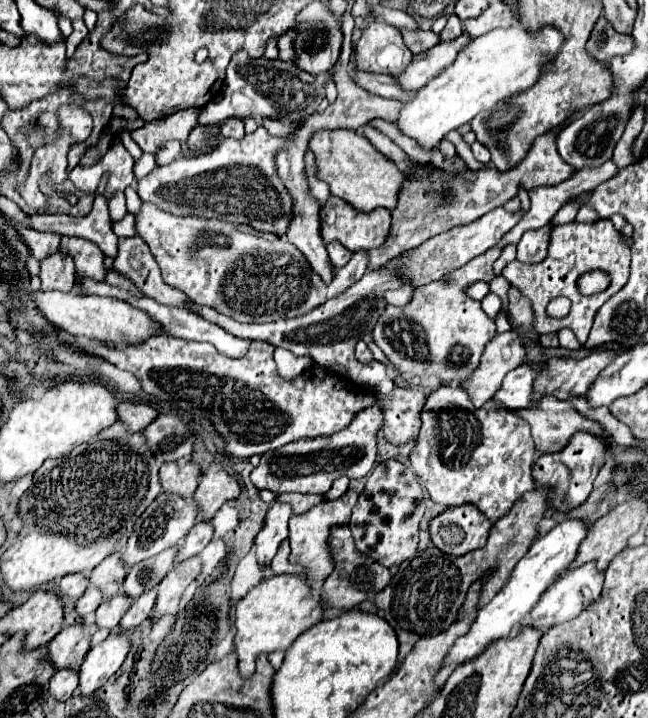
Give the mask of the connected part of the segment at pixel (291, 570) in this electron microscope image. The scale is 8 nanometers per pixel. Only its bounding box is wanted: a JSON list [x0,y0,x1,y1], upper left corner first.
[270,540,304,574]

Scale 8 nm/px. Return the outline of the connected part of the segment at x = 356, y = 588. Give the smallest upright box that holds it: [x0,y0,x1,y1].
[322,526,392,610]

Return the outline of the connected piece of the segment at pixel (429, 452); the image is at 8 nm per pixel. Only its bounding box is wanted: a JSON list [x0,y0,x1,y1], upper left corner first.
[412,386,536,522]

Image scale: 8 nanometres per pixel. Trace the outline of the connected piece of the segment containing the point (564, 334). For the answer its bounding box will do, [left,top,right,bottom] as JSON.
[558,328,582,350]

